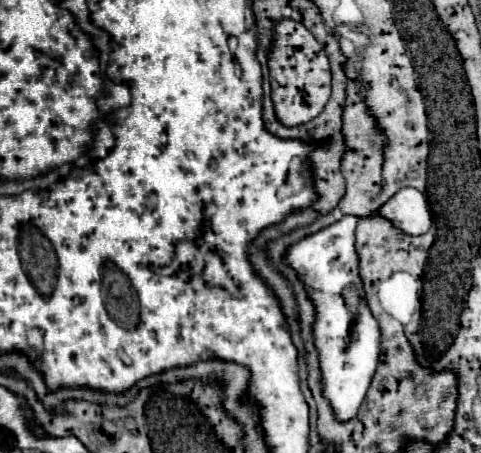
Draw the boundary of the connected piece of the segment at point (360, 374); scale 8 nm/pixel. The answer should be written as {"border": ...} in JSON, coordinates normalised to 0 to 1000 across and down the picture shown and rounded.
{"border":[[[715,477],[707,490],[615,534],[595,561],[595,578],[624,605],[644,662],[657,671],[653,751],[665,781],[674,874],[703,927],[728,927],[740,918],[790,795],[790,728],[778,698],[761,671],[753,671],[744,698],[736,698],[719,667],[719,640],[753,631],[736,552],[740,494],[740,477]]]}

